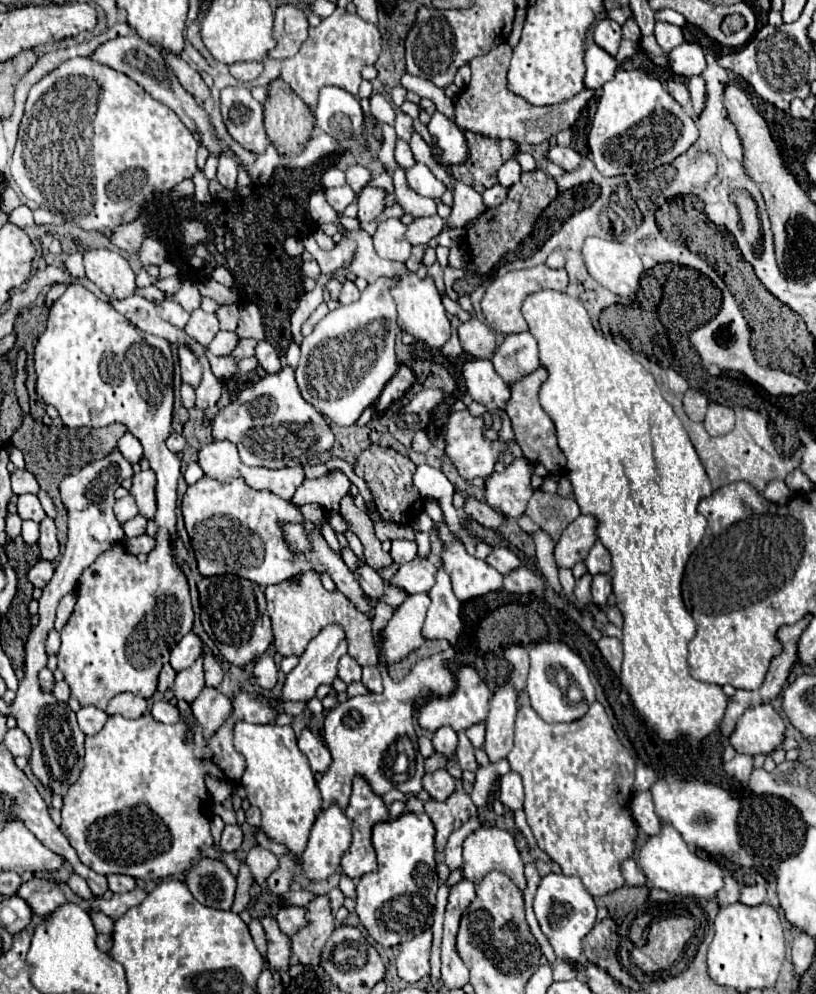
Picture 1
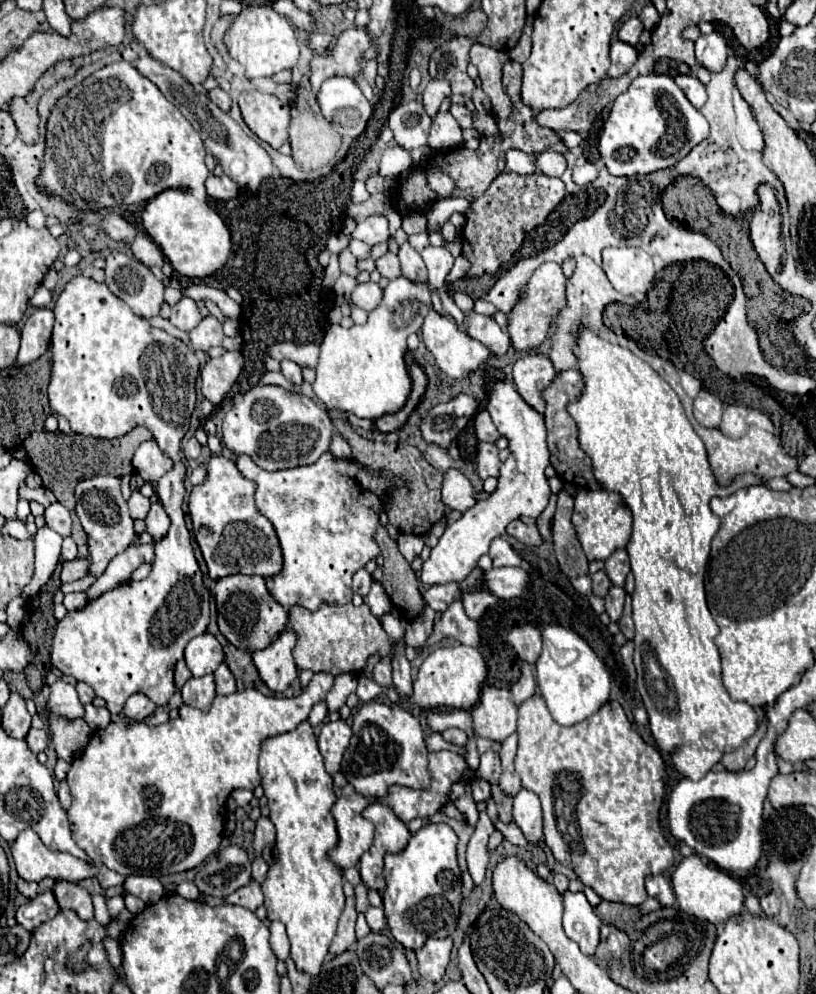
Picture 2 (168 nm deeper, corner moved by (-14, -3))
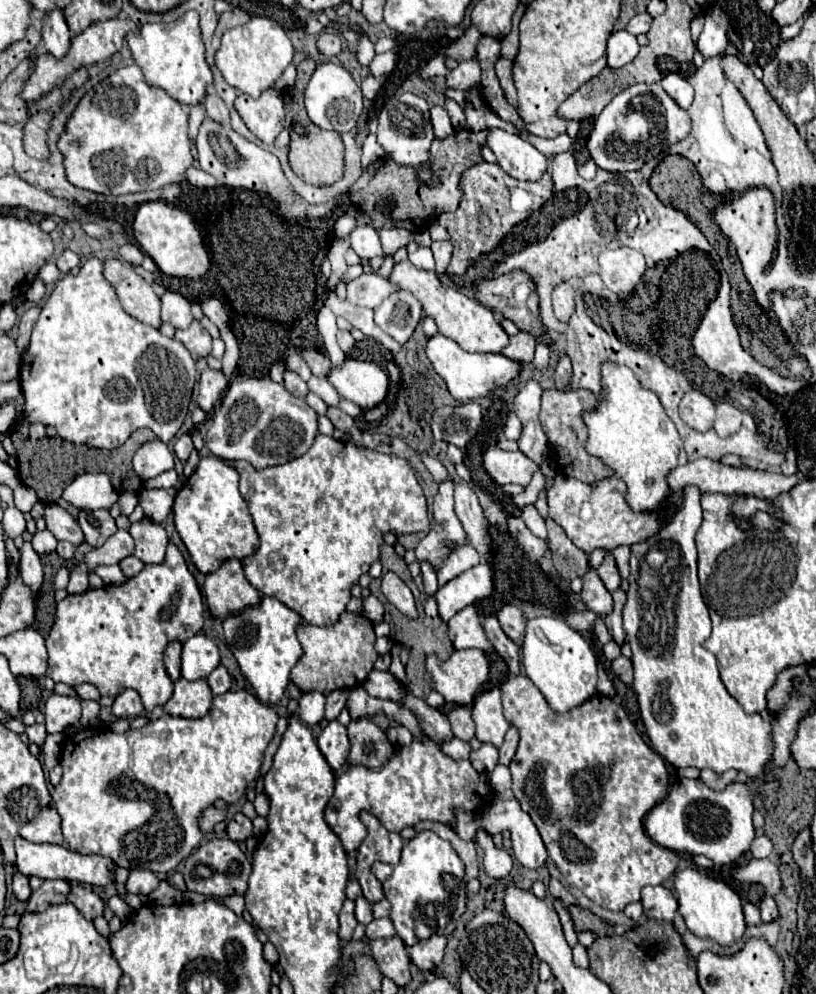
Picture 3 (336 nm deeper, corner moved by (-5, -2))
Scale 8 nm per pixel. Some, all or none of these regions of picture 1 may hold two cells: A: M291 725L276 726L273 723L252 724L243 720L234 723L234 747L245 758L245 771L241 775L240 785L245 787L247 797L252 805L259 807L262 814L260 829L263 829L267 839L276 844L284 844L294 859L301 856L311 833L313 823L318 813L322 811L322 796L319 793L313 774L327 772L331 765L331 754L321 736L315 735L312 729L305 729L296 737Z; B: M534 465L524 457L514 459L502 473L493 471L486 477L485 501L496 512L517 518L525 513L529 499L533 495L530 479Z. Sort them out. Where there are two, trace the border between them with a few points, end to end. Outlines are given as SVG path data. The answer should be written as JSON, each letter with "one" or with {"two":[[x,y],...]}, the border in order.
{"A":{"two":[[298,737],[298,749],[307,759],[310,769],[314,772]]},"B":"one"}

